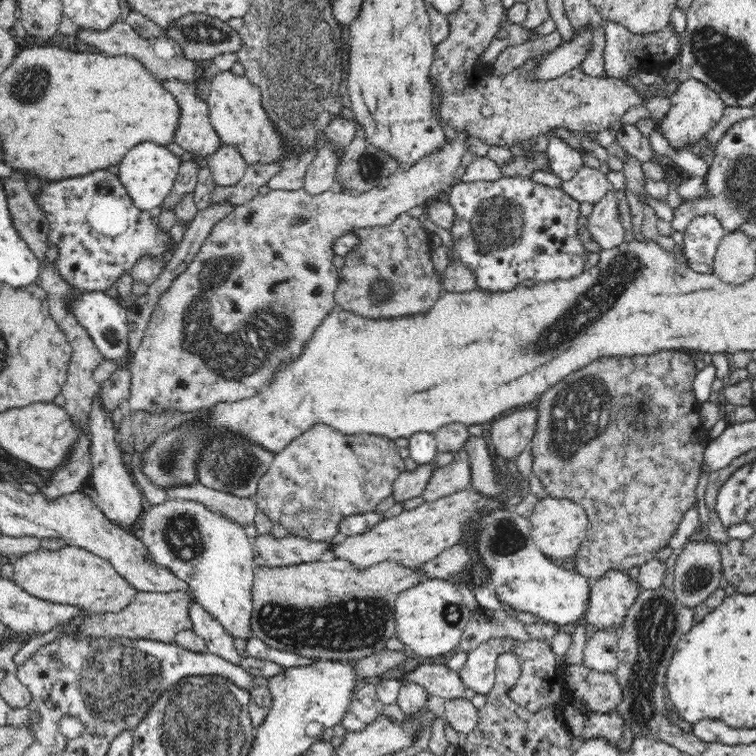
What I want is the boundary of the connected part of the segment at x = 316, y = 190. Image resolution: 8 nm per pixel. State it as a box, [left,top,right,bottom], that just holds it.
[303,142,338,196]

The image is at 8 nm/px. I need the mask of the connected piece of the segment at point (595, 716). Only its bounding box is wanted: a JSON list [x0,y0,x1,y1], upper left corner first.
[581,709,624,746]

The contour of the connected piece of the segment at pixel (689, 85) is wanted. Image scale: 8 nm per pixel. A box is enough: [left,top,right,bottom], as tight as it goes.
[654,79,726,150]

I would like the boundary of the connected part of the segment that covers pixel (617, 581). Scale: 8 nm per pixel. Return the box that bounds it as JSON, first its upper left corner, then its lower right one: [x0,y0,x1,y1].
[584,570,642,628]

